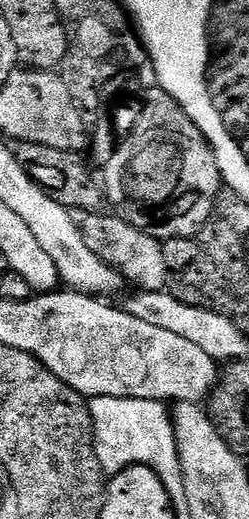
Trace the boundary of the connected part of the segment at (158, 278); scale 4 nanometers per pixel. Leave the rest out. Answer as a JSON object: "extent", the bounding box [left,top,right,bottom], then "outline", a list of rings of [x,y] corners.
{"extent":[70,210,170,293],"outline":[[[88,210],[70,211],[76,228],[80,228],[80,236],[84,236],[84,244],[88,244],[88,248],[92,248],[92,252],[96,252],[102,262],[117,270],[129,285],[131,282],[139,291],[163,293],[167,289],[170,276],[163,243],[113,213],[102,213]]]}

